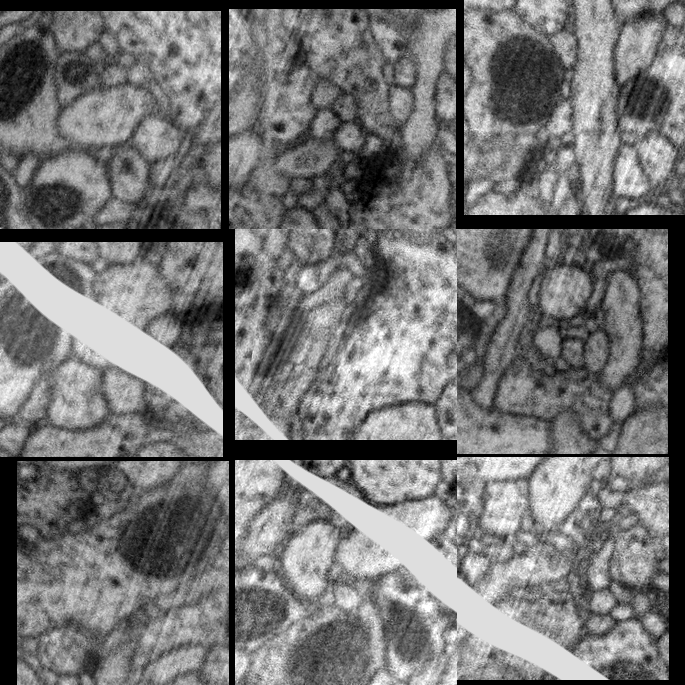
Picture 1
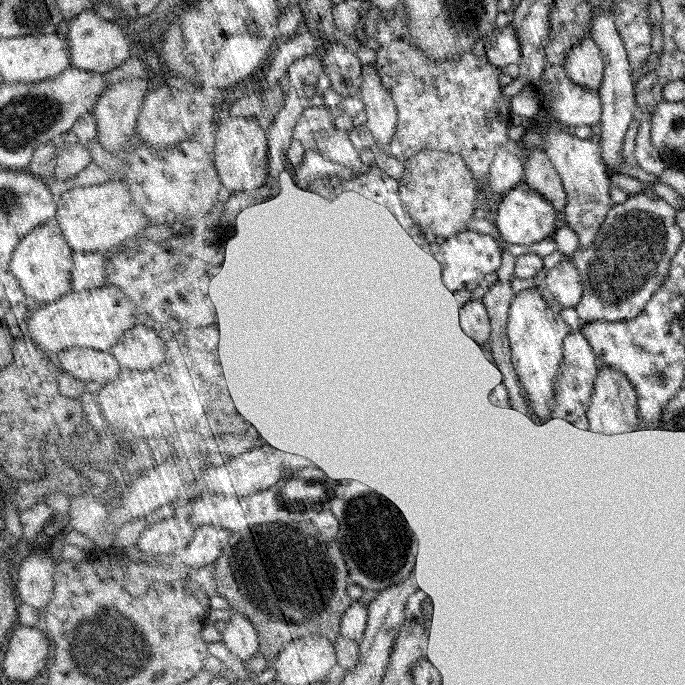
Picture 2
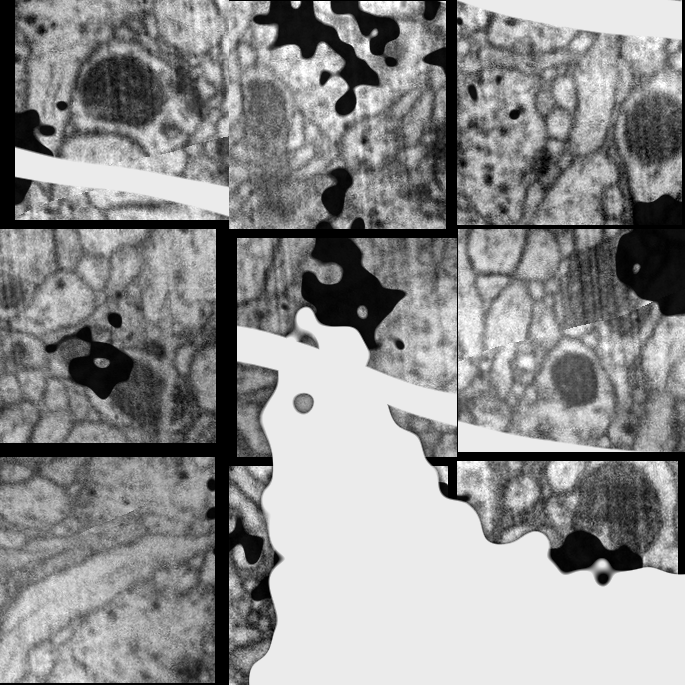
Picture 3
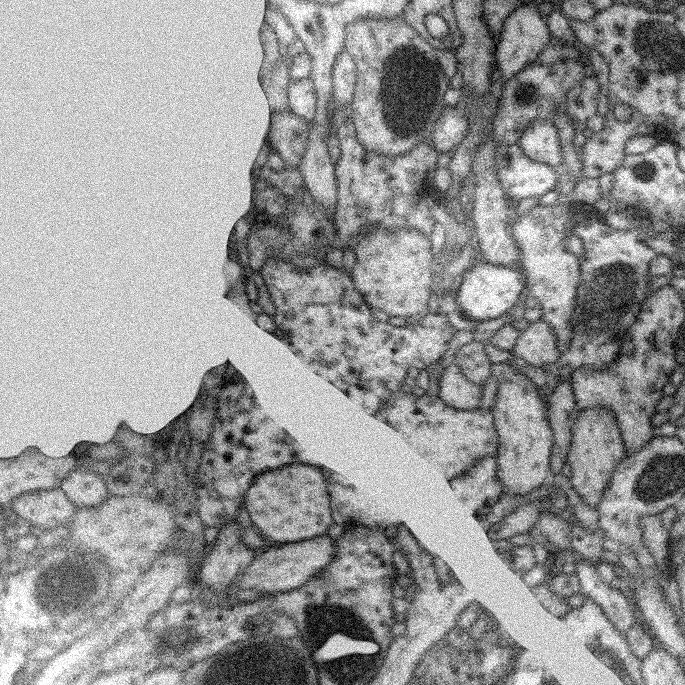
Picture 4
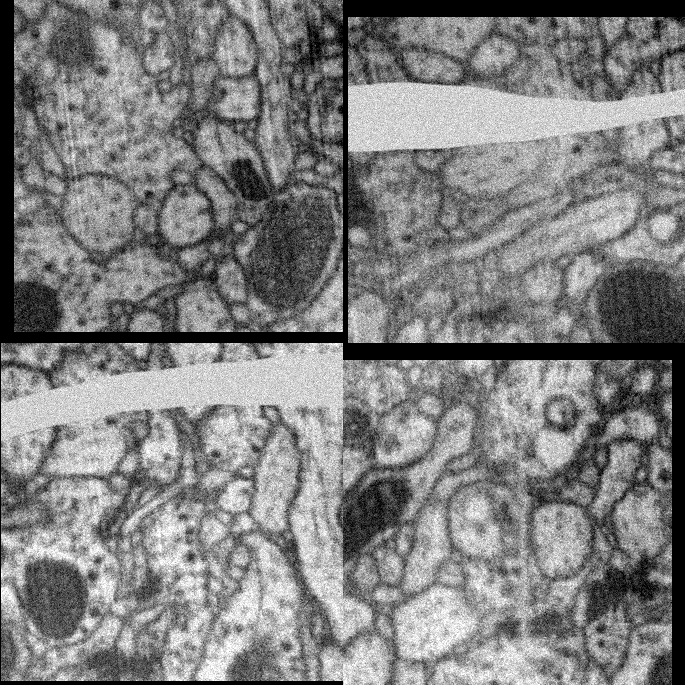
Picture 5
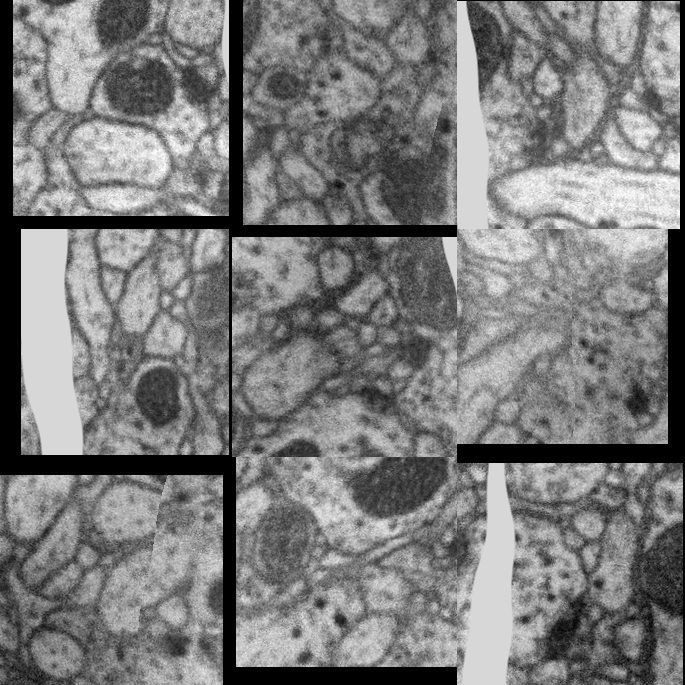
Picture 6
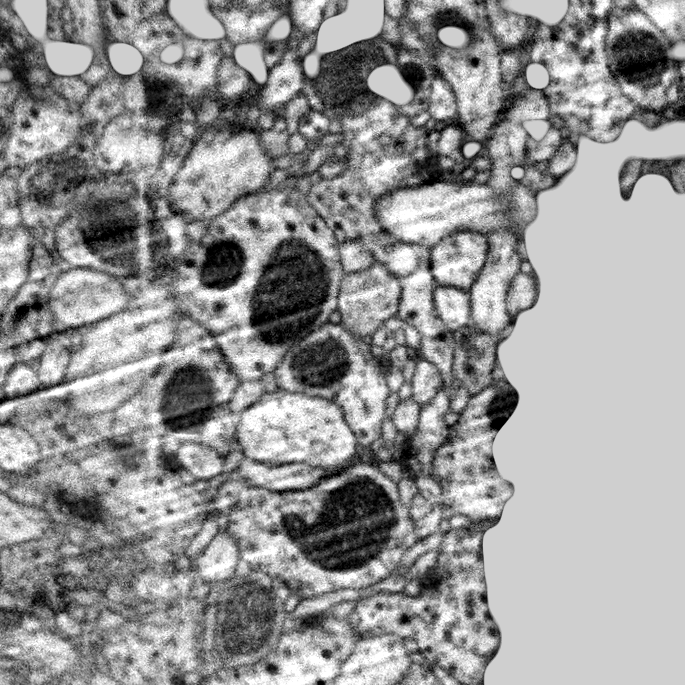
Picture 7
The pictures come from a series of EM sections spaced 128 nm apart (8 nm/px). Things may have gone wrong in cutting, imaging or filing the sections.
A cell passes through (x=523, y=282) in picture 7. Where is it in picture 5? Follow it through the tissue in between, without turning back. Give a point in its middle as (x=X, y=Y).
(x=226, y=206)

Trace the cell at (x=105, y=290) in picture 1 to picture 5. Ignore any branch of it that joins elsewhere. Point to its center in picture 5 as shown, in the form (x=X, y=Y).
(x=429, y=625)

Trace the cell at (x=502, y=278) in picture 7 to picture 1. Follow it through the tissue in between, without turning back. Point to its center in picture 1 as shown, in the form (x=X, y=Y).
(x=558, y=487)

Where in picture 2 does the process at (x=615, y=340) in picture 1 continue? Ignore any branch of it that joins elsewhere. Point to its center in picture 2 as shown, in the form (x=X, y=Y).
(x=581, y=164)

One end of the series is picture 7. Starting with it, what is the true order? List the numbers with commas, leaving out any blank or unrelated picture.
7, 6, 3, 5, 2, 4, 1

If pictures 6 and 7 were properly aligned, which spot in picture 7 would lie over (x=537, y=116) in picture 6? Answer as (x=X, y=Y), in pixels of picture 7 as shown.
(x=434, y=136)

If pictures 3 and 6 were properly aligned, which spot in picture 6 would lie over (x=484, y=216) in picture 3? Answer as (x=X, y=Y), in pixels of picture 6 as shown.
(x=519, y=656)

